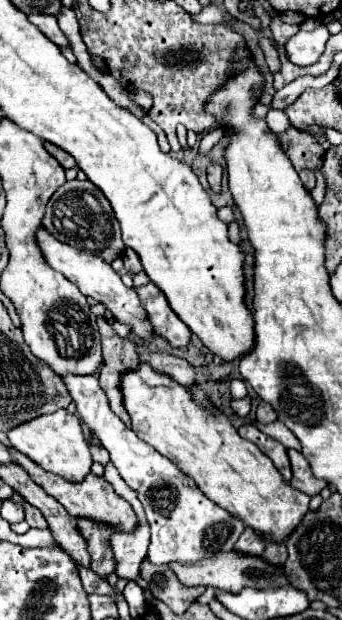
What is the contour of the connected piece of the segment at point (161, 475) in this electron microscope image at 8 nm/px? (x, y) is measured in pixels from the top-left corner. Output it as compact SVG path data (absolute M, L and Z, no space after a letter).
M65 374L63 382L77 404L77 412L87 428L101 440L111 454L111 462L119 470L121 478L141 500L147 522L151 526L151 544L147 560L151 564L167 564L171 560L195 562L219 552L229 552L235 540L245 530L243 522L231 518L231 514L211 502L195 484L191 476L179 470L169 458L161 456L151 444L143 442L133 430L129 430L109 408L105 392L99 388L95 376Z

